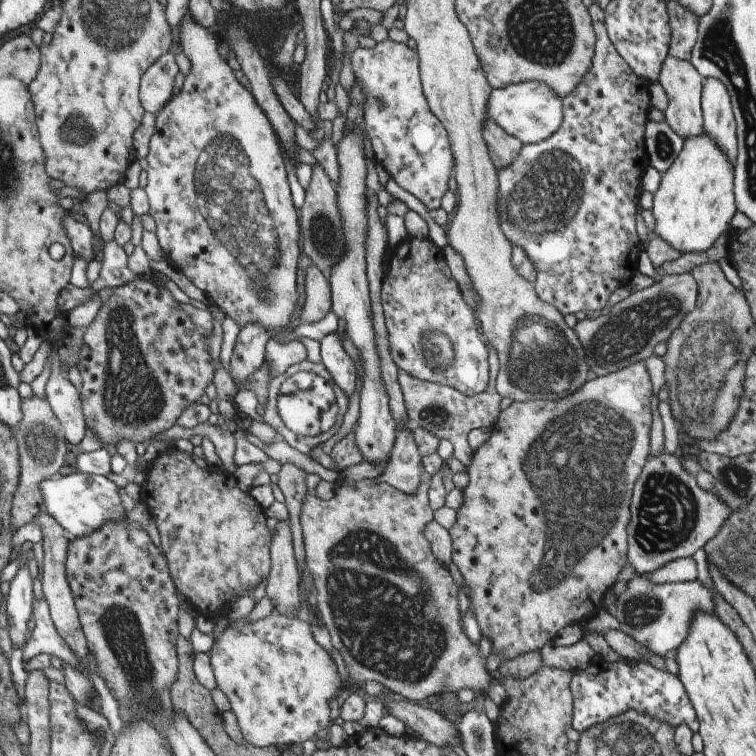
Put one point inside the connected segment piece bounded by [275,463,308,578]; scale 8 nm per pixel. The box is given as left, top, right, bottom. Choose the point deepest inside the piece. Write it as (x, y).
(291, 482)

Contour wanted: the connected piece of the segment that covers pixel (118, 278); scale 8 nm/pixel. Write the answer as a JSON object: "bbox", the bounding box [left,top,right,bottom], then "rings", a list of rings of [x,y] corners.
{"bbox":[92,238,136,288],"rings":[[[114,238],[105,239],[104,260],[102,260],[100,275],[92,288],[118,288],[130,280],[136,280],[128,269],[128,256]]]}

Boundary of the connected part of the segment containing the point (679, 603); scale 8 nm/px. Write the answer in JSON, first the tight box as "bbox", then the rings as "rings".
{"bbox":[613,575,714,657],"rings":[[[635,575],[628,582],[626,590],[618,596],[613,613],[620,622],[620,631],[632,636],[638,644],[648,648],[650,652],[664,657],[668,652],[674,653],[684,642],[690,632],[690,624],[696,610],[714,614],[712,592],[706,586],[701,586],[698,580],[676,584],[654,584],[644,576]]]}

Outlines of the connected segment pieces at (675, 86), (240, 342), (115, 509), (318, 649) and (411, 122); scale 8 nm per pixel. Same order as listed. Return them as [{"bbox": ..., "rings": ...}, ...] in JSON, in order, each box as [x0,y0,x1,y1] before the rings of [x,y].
[{"bbox":[657,56,704,138],"rings":[[[666,56],[659,72],[657,83],[664,88],[668,97],[668,107],[663,112],[666,117],[666,122],[670,128],[681,136],[686,138],[698,138],[703,127],[703,112],[701,108],[701,90],[704,76],[701,75],[690,61],[678,60],[674,56]]]},{"bbox":[230,322,270,387],"rings":[[[248,322],[241,328],[230,358],[230,376],[236,387],[242,386],[262,366],[270,338],[268,330],[258,322]]]},{"bbox":[40,471,126,537],"rings":[[[80,471],[67,476],[57,475],[40,484],[42,506],[70,537],[88,536],[104,526],[104,522],[126,520],[126,510],[120,500],[119,489],[106,475],[89,475]]]},{"bbox":[210,612,344,748],"rings":[[[272,612],[272,614],[266,615],[264,620],[258,620],[258,622],[246,622],[246,619],[233,622],[231,626],[228,626],[222,636],[213,642],[210,652],[210,664],[212,666],[212,672],[216,678],[217,688],[220,688],[228,700],[230,700],[231,710],[236,714],[238,718],[238,726],[242,730],[243,739],[250,744],[258,747],[278,746],[279,748],[289,748],[292,744],[302,744],[306,740],[313,739],[319,731],[324,730],[330,726],[330,701],[335,697],[340,690],[344,690],[344,683],[339,675],[336,664],[330,655],[330,652],[326,648],[322,648],[316,640],[314,640],[312,634],[312,628],[310,628],[309,622],[300,620],[298,616],[290,618],[290,616],[282,616],[278,612]]]},{"bbox":[352,39,454,210],"rings":[[[392,39],[377,43],[374,48],[357,48],[352,52],[352,72],[355,82],[362,86],[366,96],[363,118],[370,146],[374,150],[374,158],[382,162],[396,184],[414,194],[428,210],[441,207],[442,198],[448,192],[448,182],[454,170],[454,156],[450,148],[450,140],[446,128],[440,119],[430,110],[424,96],[419,74],[418,53],[406,43],[397,43]]]}]

